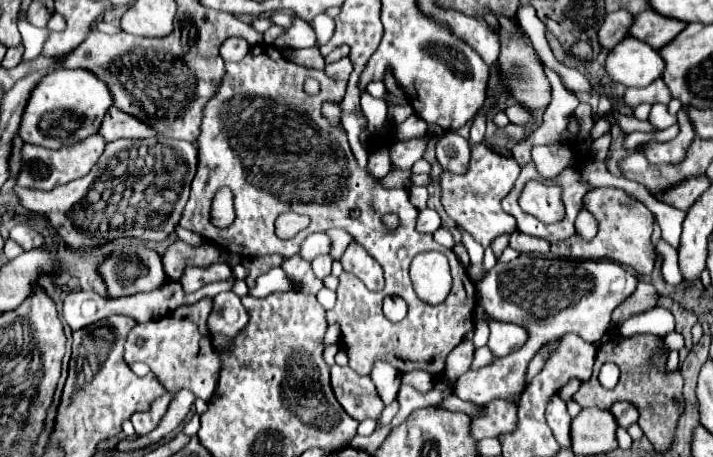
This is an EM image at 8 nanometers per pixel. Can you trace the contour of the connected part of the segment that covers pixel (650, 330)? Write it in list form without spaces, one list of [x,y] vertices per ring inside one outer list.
[[[660,306],[645,312],[631,316],[619,326],[621,336],[633,336],[633,334],[653,334],[653,336],[667,336],[675,330],[675,318],[673,314]]]

